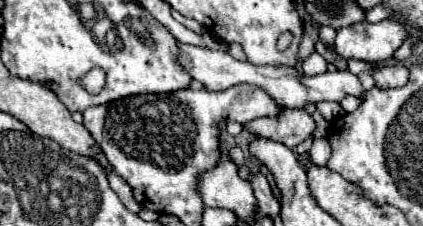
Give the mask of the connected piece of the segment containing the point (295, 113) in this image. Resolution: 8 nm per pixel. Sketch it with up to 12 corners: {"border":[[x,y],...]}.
{"border":[[280,108],[274,118],[246,124],[294,148],[310,138],[316,122],[302,108]]}

